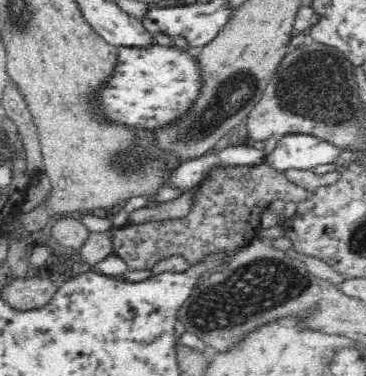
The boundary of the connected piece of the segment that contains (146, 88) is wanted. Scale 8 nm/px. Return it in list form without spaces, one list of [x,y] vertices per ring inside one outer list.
[[[155,43],[141,48],[119,47],[118,59],[119,72],[115,72],[111,88],[103,92],[103,100],[107,100],[107,112],[111,112],[115,120],[135,124],[137,128],[153,130],[173,124],[193,108],[205,86],[203,70],[195,56],[177,46]]]

